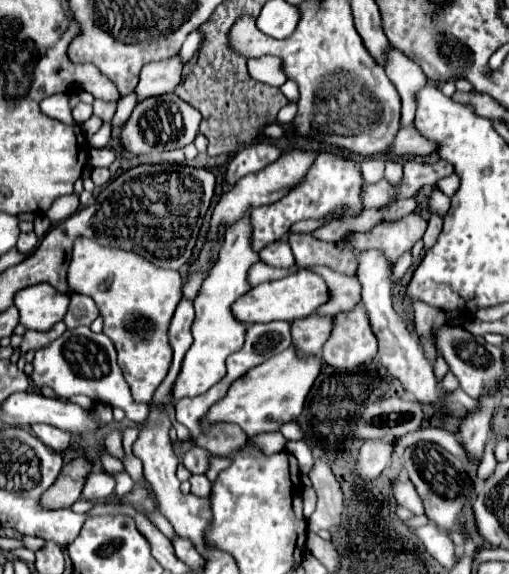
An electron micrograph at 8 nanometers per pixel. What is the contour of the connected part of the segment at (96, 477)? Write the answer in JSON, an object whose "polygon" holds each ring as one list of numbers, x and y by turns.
{"polygon":[[93,472,93,474,87,476,87,482,83,486,81,498,97,502,97,500,109,498,113,494,113,490,115,490,115,480,109,474,105,474,105,472,97,472,95,474]]}

